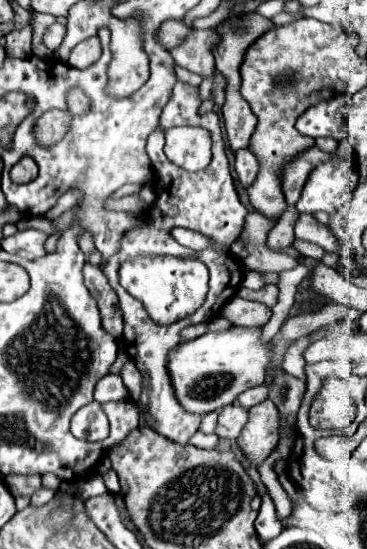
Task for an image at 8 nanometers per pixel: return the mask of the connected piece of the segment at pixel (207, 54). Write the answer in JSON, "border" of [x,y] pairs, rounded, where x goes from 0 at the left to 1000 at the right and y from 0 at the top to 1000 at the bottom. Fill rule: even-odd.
{"border":[[[575,53],[526,56],[504,71],[504,78],[466,89],[466,97],[488,122],[586,148],[586,115],[575,97],[575,86],[586,78],[591,78],[591,64]]]}

